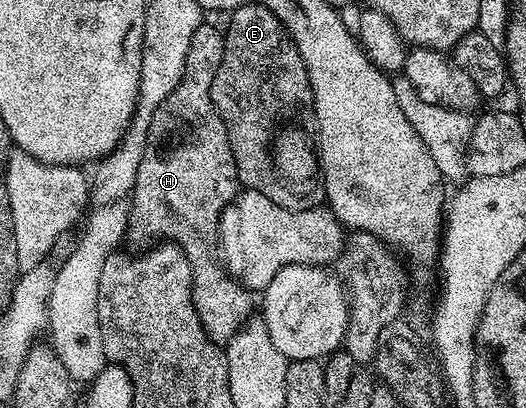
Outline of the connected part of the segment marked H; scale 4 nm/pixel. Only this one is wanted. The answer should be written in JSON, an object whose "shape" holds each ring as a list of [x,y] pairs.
{"shape":[[[207,21],[197,29],[197,33],[193,33],[189,53],[185,57],[185,73],[177,89],[173,89],[173,93],[169,93],[169,97],[165,97],[165,101],[161,101],[161,105],[153,113],[143,160],[137,168],[137,181],[129,196],[130,238],[147,239],[150,235],[156,235],[156,240],[170,241],[183,250],[191,266],[191,288],[197,317],[207,336],[220,345],[230,343],[231,338],[252,318],[254,311],[251,310],[254,307],[256,310],[257,307],[256,296],[228,273],[213,246],[219,234],[221,213],[241,190],[237,165],[233,161],[233,149],[229,149],[227,130],[211,100],[213,77],[217,77],[217,65],[221,65],[223,56],[223,37],[224,32],[220,28],[218,31],[217,28],[210,27],[210,22]]]}

